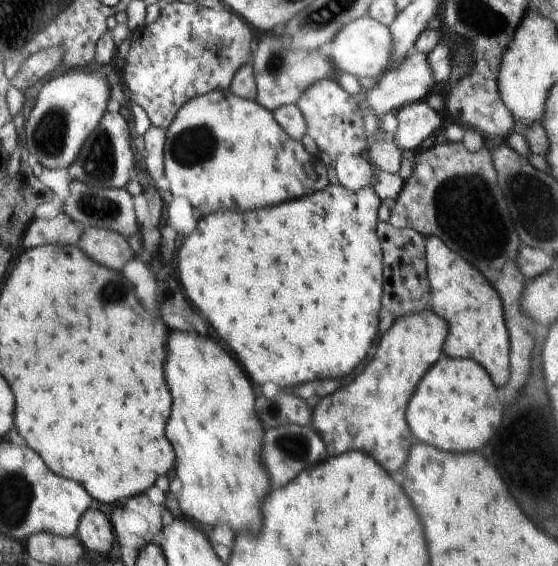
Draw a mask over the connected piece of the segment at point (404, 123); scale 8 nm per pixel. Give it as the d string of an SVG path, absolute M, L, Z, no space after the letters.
M425 99L406 105L395 114L397 129L393 143L402 152L419 148L429 135L441 132L444 128L441 116L427 105Z

